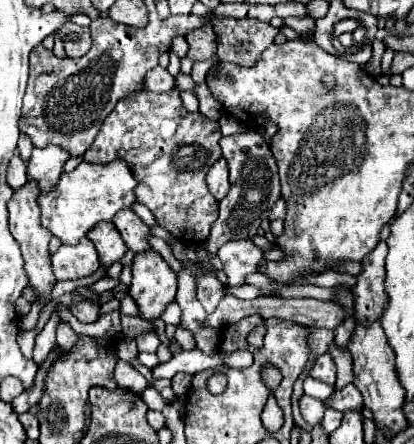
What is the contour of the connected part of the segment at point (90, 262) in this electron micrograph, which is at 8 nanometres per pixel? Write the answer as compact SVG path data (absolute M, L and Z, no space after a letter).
M84 237L76 245L62 245L52 255L52 271L56 279L82 279L100 267L94 243Z

